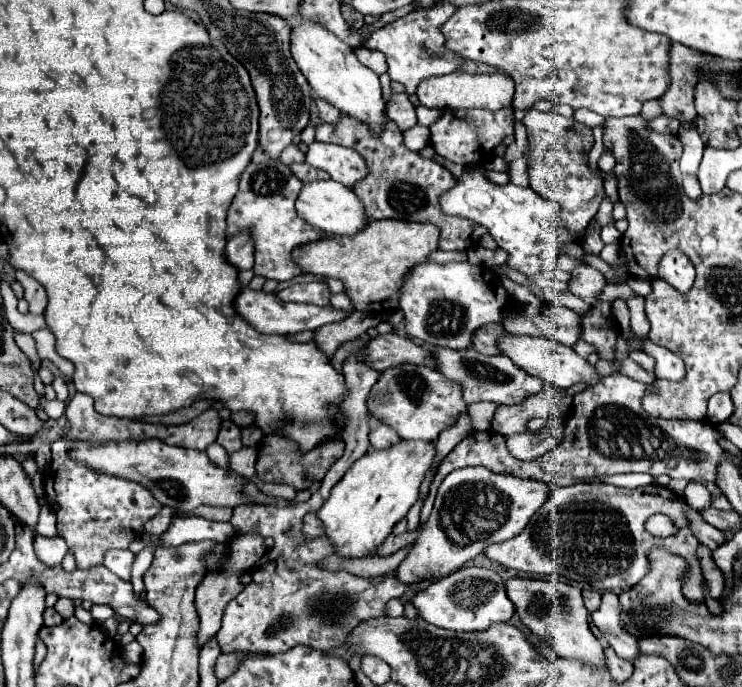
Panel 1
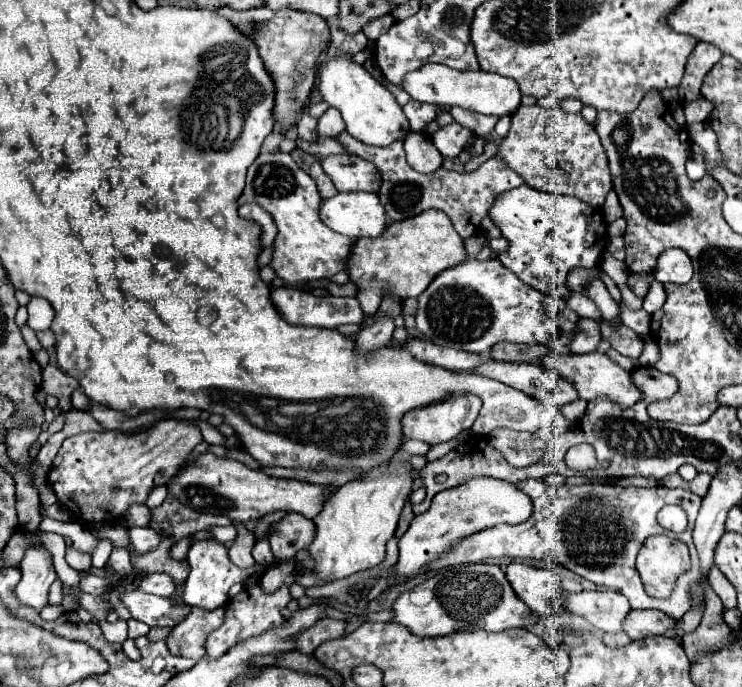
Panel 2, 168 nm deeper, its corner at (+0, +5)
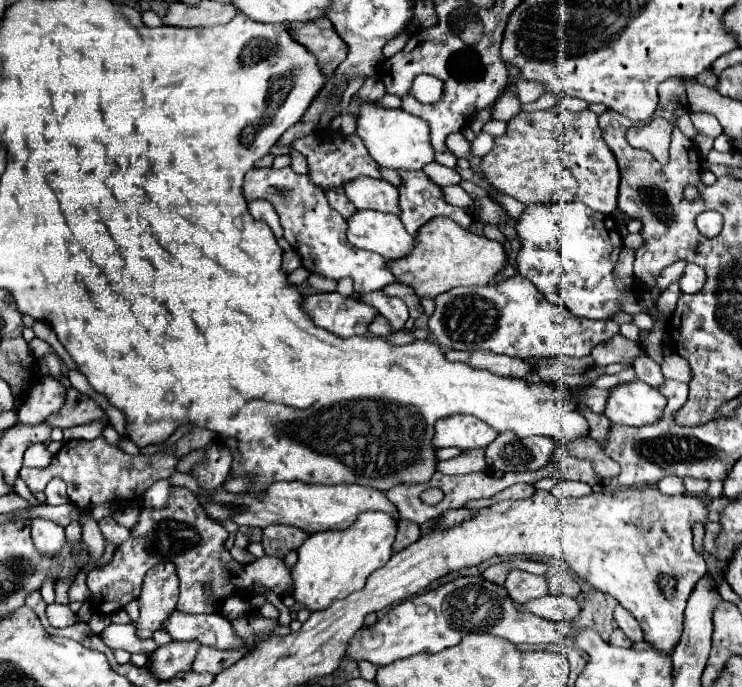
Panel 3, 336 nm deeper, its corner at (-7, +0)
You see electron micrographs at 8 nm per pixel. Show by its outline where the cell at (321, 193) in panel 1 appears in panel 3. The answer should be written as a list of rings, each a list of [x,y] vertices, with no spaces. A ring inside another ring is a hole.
[[[356,210],[348,218],[348,242],[362,250],[372,250],[384,260],[394,260],[406,256],[414,238],[404,230],[396,214],[378,210]]]

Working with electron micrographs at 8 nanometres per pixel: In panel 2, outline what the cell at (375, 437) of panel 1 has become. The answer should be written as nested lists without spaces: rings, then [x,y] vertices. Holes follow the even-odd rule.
[[[405,439],[405,441],[403,441],[403,451],[405,451],[405,455],[427,455],[429,449],[431,449],[429,445],[425,445],[425,443],[421,443],[421,441],[415,441],[415,439]]]

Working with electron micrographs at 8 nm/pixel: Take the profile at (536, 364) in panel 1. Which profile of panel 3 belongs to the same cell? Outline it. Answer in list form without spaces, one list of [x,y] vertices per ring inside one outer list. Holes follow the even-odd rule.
[[[642,380],[614,386],[606,400],[604,414],[612,422],[626,426],[644,426],[660,418],[666,398]]]

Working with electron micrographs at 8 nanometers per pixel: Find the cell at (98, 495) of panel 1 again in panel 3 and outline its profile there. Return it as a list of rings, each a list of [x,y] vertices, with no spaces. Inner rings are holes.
[[[100,436],[94,440],[68,440],[68,442],[64,442],[60,452],[52,458],[50,466],[46,466],[46,468],[23,466],[20,470],[20,478],[34,493],[43,491],[46,484],[50,482],[50,478],[58,476],[68,484],[70,502],[82,510],[90,510],[94,506],[108,504],[108,502],[110,504],[132,502],[134,492],[136,492],[136,500],[138,500],[154,482],[176,474],[178,460],[180,458],[168,450],[160,450],[152,456],[146,456],[146,454],[132,456],[116,446],[106,444],[104,438]]]

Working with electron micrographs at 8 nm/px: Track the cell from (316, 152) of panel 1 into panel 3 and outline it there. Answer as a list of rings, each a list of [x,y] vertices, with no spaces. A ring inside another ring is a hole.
[[[358,176],[350,182],[346,182],[344,192],[348,200],[356,208],[372,208],[380,212],[392,212],[400,214],[398,208],[398,188],[392,186],[388,180],[372,178],[372,176]]]

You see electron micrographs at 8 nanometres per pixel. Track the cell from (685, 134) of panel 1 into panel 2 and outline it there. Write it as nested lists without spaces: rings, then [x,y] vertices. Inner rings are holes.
[[[701,95],[697,97],[697,101],[689,101],[689,105],[685,105],[685,119],[687,123],[706,121],[711,111],[713,111],[713,103]]]

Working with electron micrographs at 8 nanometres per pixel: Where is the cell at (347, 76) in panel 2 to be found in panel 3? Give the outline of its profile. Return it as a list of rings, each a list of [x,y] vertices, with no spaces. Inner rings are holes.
[[[354,98],[358,104],[356,112],[356,136],[362,138],[368,154],[386,168],[398,170],[422,170],[428,162],[434,160],[432,146],[428,142],[428,124],[422,118],[408,114],[402,108],[384,108],[378,102],[364,102]]]

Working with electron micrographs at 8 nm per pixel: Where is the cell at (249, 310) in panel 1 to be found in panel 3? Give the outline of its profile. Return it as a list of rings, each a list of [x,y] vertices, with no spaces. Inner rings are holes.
[[[338,292],[304,296],[302,308],[316,326],[340,338],[366,334],[368,324],[378,314],[372,306],[354,298],[340,296]]]

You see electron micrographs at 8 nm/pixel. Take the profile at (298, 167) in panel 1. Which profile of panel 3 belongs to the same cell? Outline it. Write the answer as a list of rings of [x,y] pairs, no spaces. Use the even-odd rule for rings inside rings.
[[[326,188],[324,194],[326,194],[330,206],[332,206],[334,210],[338,210],[344,218],[348,218],[348,216],[354,214],[356,208],[352,206],[352,202],[348,202],[348,198],[344,196],[344,190],[342,190],[342,188]]]

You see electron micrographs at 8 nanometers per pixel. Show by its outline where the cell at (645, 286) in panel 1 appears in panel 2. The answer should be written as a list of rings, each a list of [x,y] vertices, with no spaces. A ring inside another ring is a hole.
[[[653,281],[651,289],[649,289],[647,297],[645,297],[643,309],[651,315],[651,313],[655,313],[657,309],[661,309],[661,307],[663,307],[663,303],[665,303],[665,287],[663,287],[663,283]]]

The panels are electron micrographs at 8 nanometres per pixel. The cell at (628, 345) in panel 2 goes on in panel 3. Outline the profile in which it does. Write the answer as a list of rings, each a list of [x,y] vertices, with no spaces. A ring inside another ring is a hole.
[[[640,352],[636,356],[636,362],[634,362],[634,370],[636,370],[636,376],[640,380],[644,380],[646,384],[650,386],[660,386],[660,382],[664,382],[664,376],[662,376],[662,370],[660,366],[646,354],[646,352]]]

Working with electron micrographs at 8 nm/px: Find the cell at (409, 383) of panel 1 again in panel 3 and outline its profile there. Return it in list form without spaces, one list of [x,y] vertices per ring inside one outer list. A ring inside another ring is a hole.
[[[448,416],[434,424],[434,448],[486,448],[498,434],[476,416]]]

